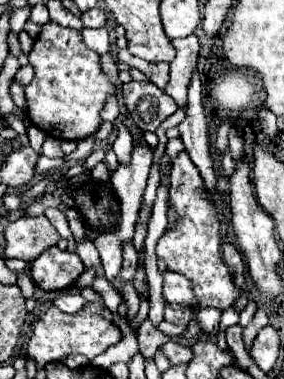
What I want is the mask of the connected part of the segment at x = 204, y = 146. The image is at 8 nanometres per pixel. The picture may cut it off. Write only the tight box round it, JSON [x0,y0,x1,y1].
[179,73,217,193]

